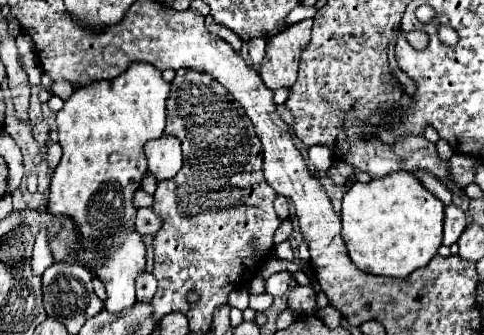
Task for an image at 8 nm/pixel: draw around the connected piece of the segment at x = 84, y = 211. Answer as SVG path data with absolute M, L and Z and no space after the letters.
M132 63L130 71L110 81L96 81L86 87L78 87L56 115L62 159L52 175L48 213L54 217L68 217L80 233L80 243L84 249L104 251L104 261L86 261L88 267L106 287L108 303L106 309L124 311L136 303L134 281L146 265L146 245L142 237L134 231L136 207L132 205L134 193L140 189L142 175L148 169L144 157L144 145L150 139L160 139L166 125L166 99L170 95L170 85L162 79L162 71L150 63Z

